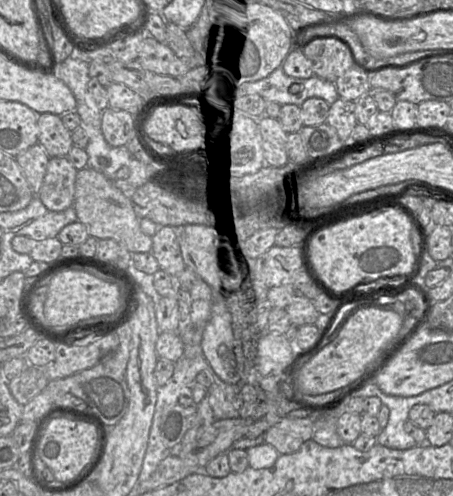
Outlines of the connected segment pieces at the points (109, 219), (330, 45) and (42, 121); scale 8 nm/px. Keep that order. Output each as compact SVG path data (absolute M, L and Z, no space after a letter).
M90 167L78 170L72 206L75 209L77 221L86 227L90 237L115 240L130 253L151 252L152 237L141 230L139 218L134 213L129 196L124 195L102 173Z
M336 35L315 38L302 47L302 52L313 64L313 75L333 84L348 69L358 65L348 45Z
M43 113L38 119L39 136L41 144L51 158L66 157L73 142L71 131L62 123L61 117L51 113Z

